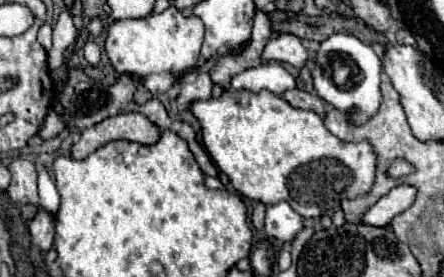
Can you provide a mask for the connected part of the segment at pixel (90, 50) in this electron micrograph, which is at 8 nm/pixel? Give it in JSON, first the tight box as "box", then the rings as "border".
{"box":[83,41,101,65],"border":[[[87,41],[85,47],[83,47],[83,51],[85,51],[85,59],[87,59],[91,65],[97,65],[97,63],[99,63],[99,55],[101,55],[101,51],[99,51],[97,43]]]}

